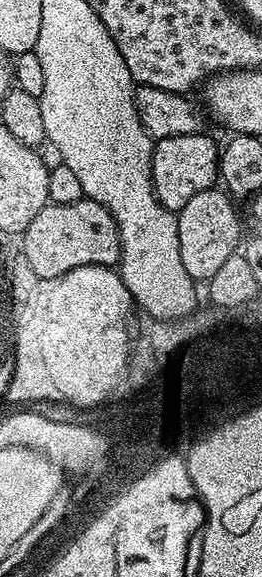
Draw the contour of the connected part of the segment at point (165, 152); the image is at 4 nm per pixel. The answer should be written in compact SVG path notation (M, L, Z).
M194 132L193 134L181 134L177 138L161 138L154 141L151 150L151 185L155 191L157 202L165 206L171 212L178 213L193 198L193 194L201 194L216 187L220 179L219 174L219 153L220 145L214 144L203 132Z

